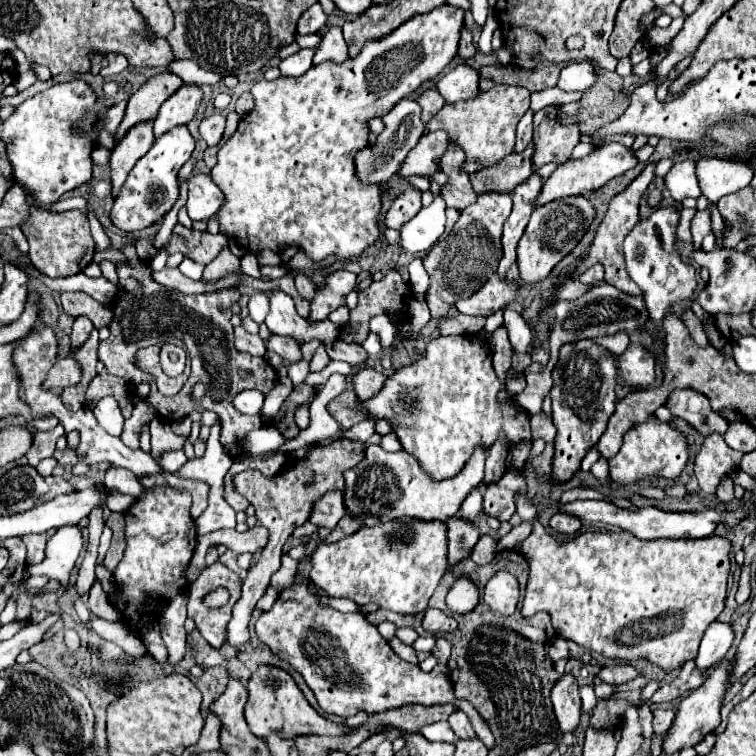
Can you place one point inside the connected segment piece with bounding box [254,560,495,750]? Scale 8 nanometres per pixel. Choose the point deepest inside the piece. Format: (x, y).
(350, 668)

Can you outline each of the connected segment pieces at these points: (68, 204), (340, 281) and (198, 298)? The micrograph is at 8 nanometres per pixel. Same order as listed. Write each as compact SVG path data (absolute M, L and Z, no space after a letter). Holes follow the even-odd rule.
M71 197L65 200L59 200L50 206L41 206L42 210L64 212L72 209L79 209L84 212L85 215L88 214L87 201L82 197Z
M336 270L328 276L328 286L314 296L310 302L310 316L308 320L326 320L330 312L334 312L338 306L344 304L346 294L356 288L356 274Z
M134 244L124 246L124 254L130 260L130 266L118 264L118 274L136 278L140 282L142 290L138 290L136 294L120 290L116 300L112 302L114 316L108 324L110 336L104 342L100 342L100 346L98 346L98 356L104 362L106 370L114 376L124 378L130 386L148 382L152 386L148 402L154 406L160 420L172 424L174 420L186 418L190 414L190 410L212 410L220 418L220 426L222 426L220 442L222 444L242 442L250 430L260 428L260 416L246 416L246 414L238 412L232 404L234 396L240 394L242 390L250 390L250 388L256 388L262 394L268 394L268 390L272 390L276 384L276 380L274 380L276 376L274 376L272 366L264 358L256 358L246 352L238 352L234 348L234 328L230 324L230 318L232 318L230 308L234 302L238 302L240 290L226 288L226 290L210 292L210 294L184 296L184 294L164 288L162 284L152 280L148 268L138 262ZM178 336L190 350L192 376L188 378L188 382L176 396L168 398L158 392L154 378L136 366L136 352L140 348L146 348L146 346L152 346L156 342L164 342L170 338L178 338ZM240 370L248 370L252 376L240 378L240 374L238 374ZM196 382L202 382L206 386L206 394L198 402L192 398L192 388Z

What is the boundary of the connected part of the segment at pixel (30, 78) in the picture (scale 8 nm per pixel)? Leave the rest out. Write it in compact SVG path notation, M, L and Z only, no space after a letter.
M22 72L22 74L16 74L16 84L14 84L14 88L16 88L18 92L22 92L22 90L26 90L28 86L32 86L34 82L36 82L34 72Z

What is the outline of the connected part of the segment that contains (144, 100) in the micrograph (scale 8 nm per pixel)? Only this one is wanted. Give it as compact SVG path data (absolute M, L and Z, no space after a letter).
M158 74L154 78L150 78L136 94L132 94L132 98L128 100L128 106L126 106L126 112L124 112L124 118L114 134L114 142L118 144L124 134L134 126L134 124L140 124L140 122L146 122L146 120L152 120L158 112L158 108L162 106L162 102L166 98L170 98L178 88L182 86L182 80L176 76L176 74Z

